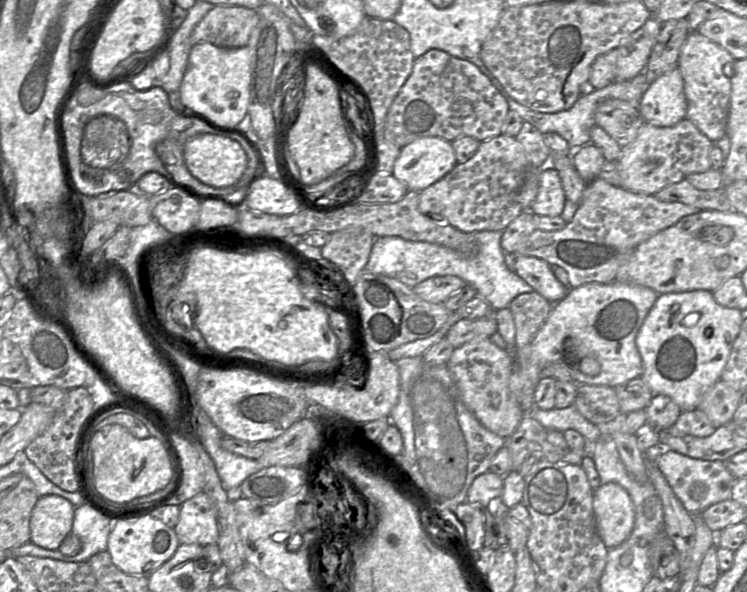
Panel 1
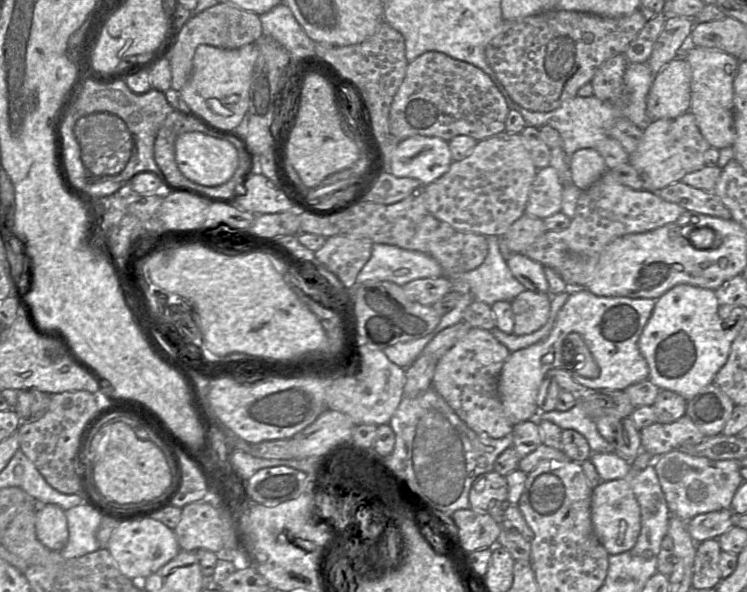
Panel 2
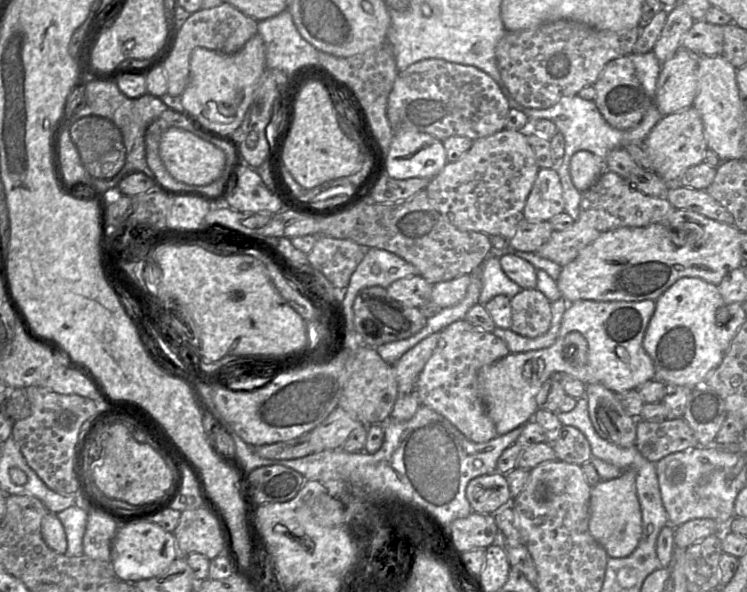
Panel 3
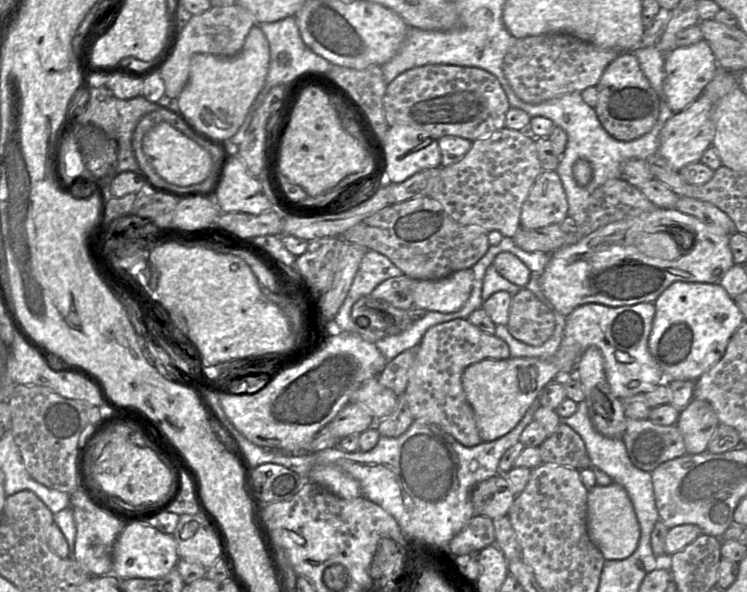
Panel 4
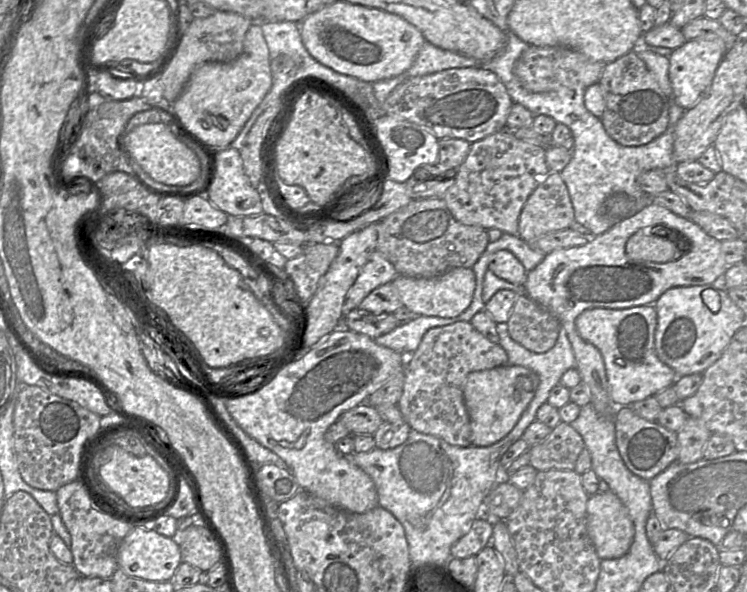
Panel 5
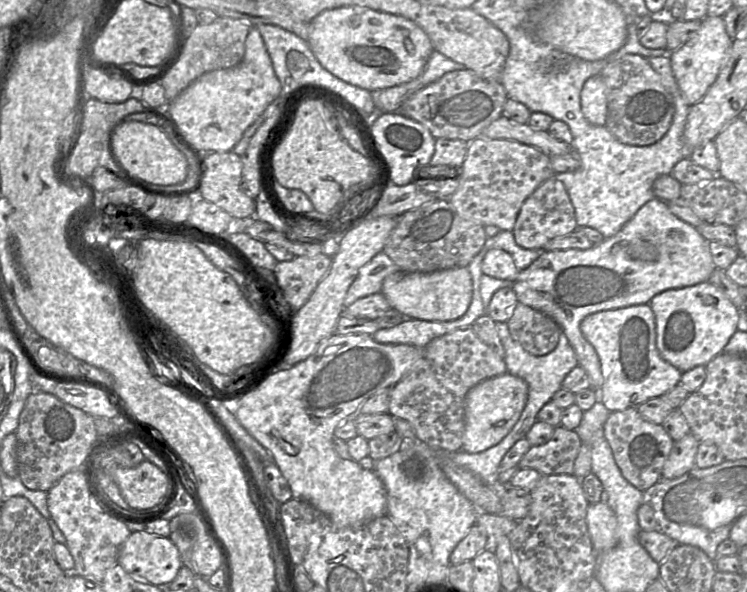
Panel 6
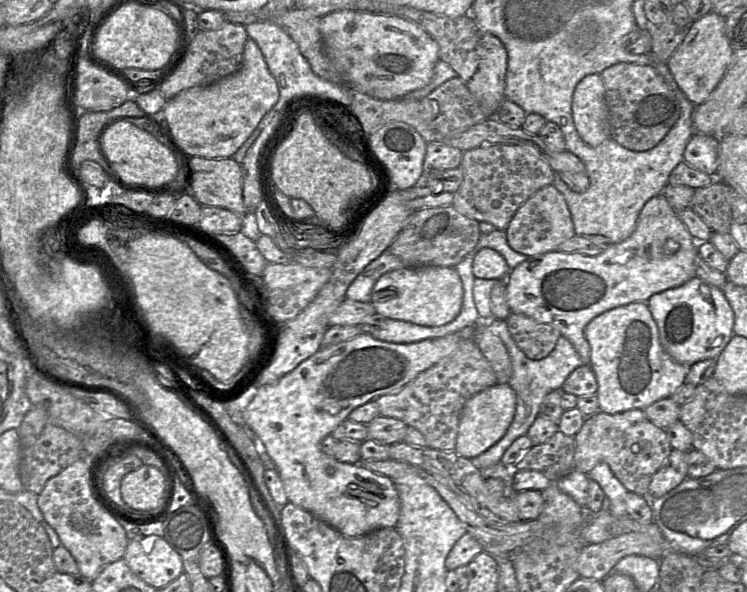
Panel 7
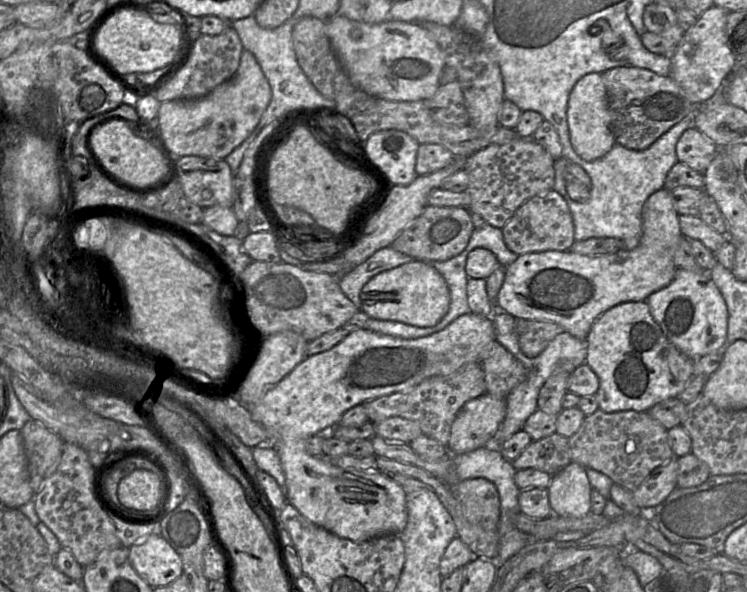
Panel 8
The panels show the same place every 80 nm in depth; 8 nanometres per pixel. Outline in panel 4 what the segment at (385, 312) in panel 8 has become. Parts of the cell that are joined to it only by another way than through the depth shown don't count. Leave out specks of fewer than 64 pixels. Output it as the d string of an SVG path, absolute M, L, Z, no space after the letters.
M471 268L438 280L413 281L413 303L426 311L453 313L467 302L473 287Z

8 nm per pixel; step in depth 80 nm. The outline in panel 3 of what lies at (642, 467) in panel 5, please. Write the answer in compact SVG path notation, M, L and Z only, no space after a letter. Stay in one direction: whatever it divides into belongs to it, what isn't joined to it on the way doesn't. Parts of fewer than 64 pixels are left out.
M682 417L662 422L637 420L634 447L643 458L652 463L669 454L697 446L693 430Z

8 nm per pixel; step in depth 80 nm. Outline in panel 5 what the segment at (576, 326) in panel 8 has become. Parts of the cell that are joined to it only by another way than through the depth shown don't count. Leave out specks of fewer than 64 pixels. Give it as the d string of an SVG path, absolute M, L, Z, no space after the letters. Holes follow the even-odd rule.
M649 202L635 215L592 237L587 244L556 249L547 254L542 262L527 273L523 291L559 319L576 359L575 368L580 373L582 383L586 384L591 392L590 403L599 416L614 419L618 407L610 397L602 354L597 347L578 334L576 318L583 311L592 308L626 309L653 305L672 287L706 285L722 279L727 267L721 241L708 235L689 218L681 217L661 205ZM654 227L661 230L649 235L668 237L675 243L680 239L680 242L689 242L689 248L679 249L682 251L681 257L666 263L629 258L625 251L628 239L641 228Z

